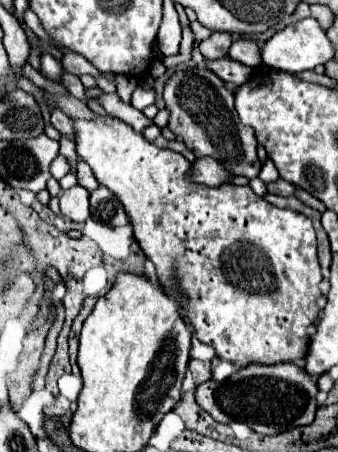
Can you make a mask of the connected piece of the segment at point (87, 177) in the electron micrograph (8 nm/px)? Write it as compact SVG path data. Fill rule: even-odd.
M77 163L77 183L81 185L81 187L85 187L87 191L95 191L97 189L97 179L95 179L95 175L93 175L93 171L91 171L91 167L89 165L85 165L85 163Z

